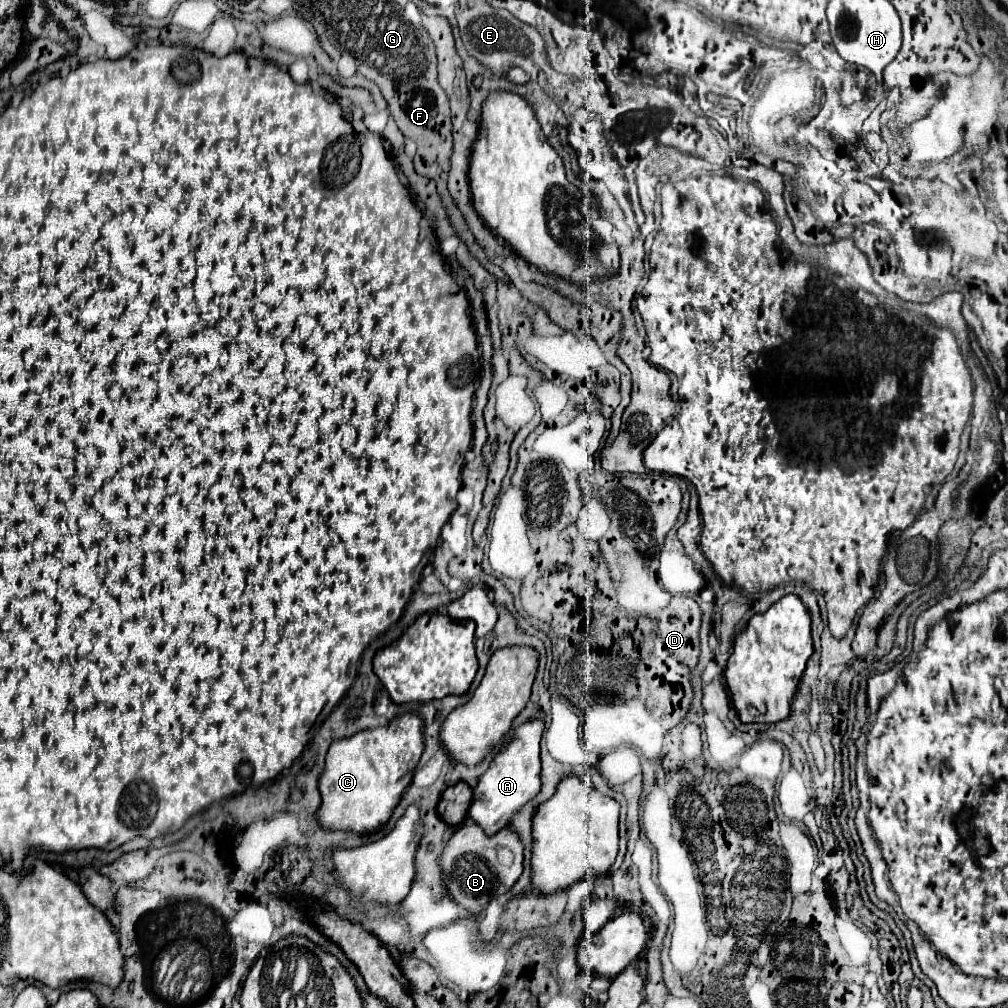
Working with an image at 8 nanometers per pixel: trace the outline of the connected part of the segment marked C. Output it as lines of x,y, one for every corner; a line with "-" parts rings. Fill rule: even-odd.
402,714
382,728
360,730
350,738
332,742
320,776
320,826
354,832
370,832
384,826
398,806
404,788
412,782
422,748
424,722
416,714

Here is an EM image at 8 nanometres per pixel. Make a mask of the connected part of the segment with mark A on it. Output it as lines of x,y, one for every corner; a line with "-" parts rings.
528,720
520,724
512,742
504,752
496,754
490,762
490,768
478,780
474,788
474,800
470,806
470,818
488,834
496,834
500,828
510,824
510,816
532,800
540,792
540,740
544,732
544,720

